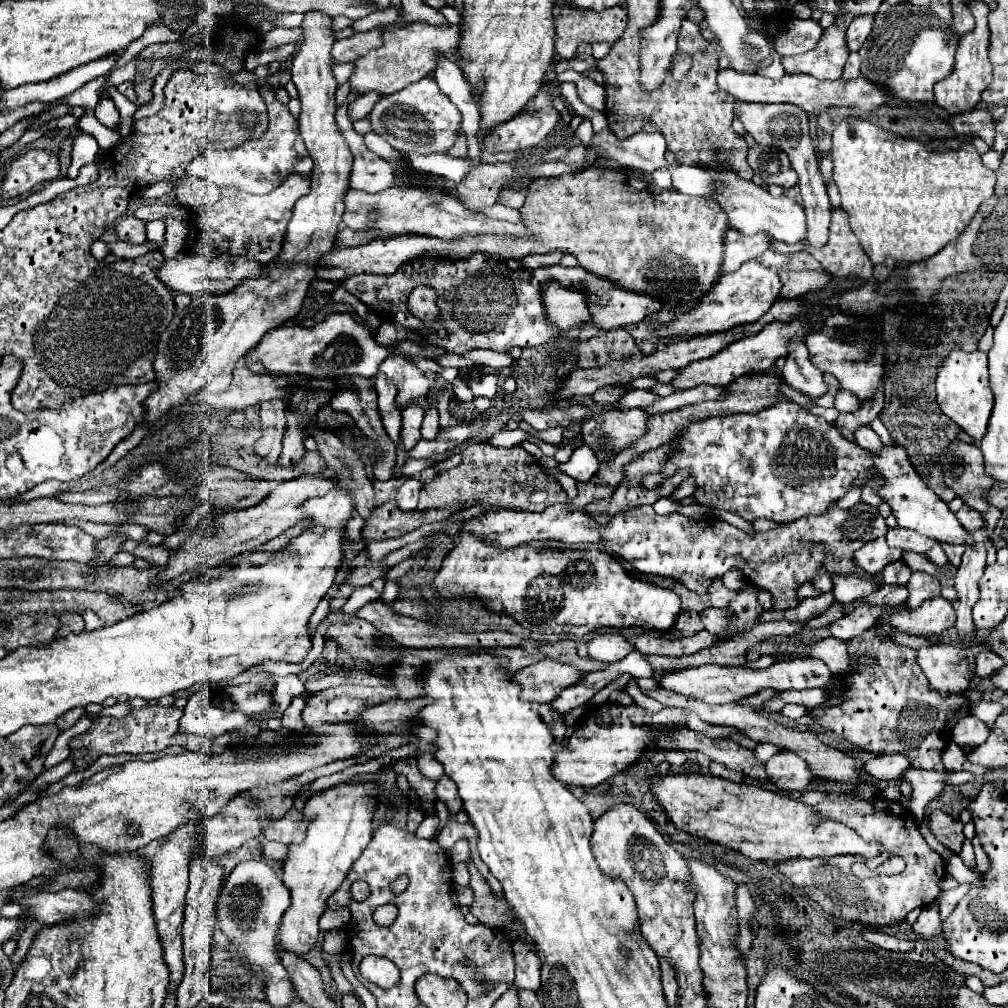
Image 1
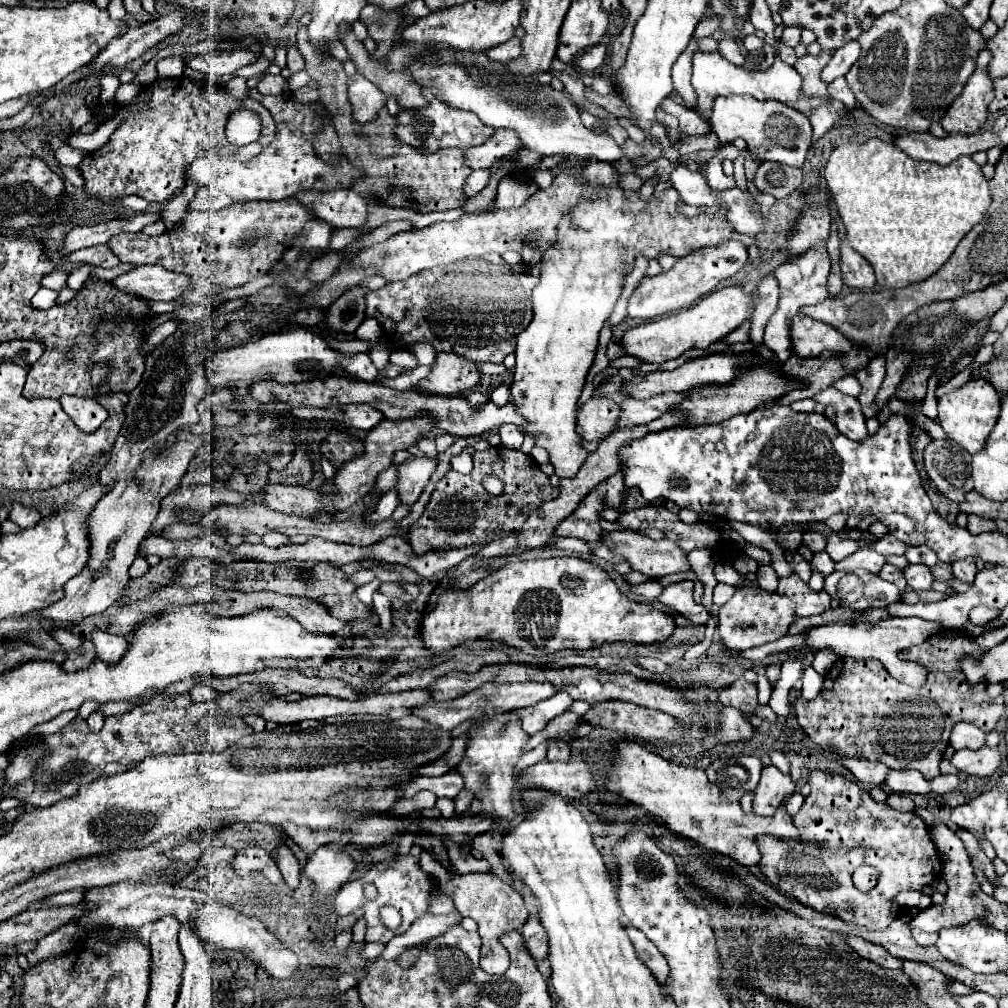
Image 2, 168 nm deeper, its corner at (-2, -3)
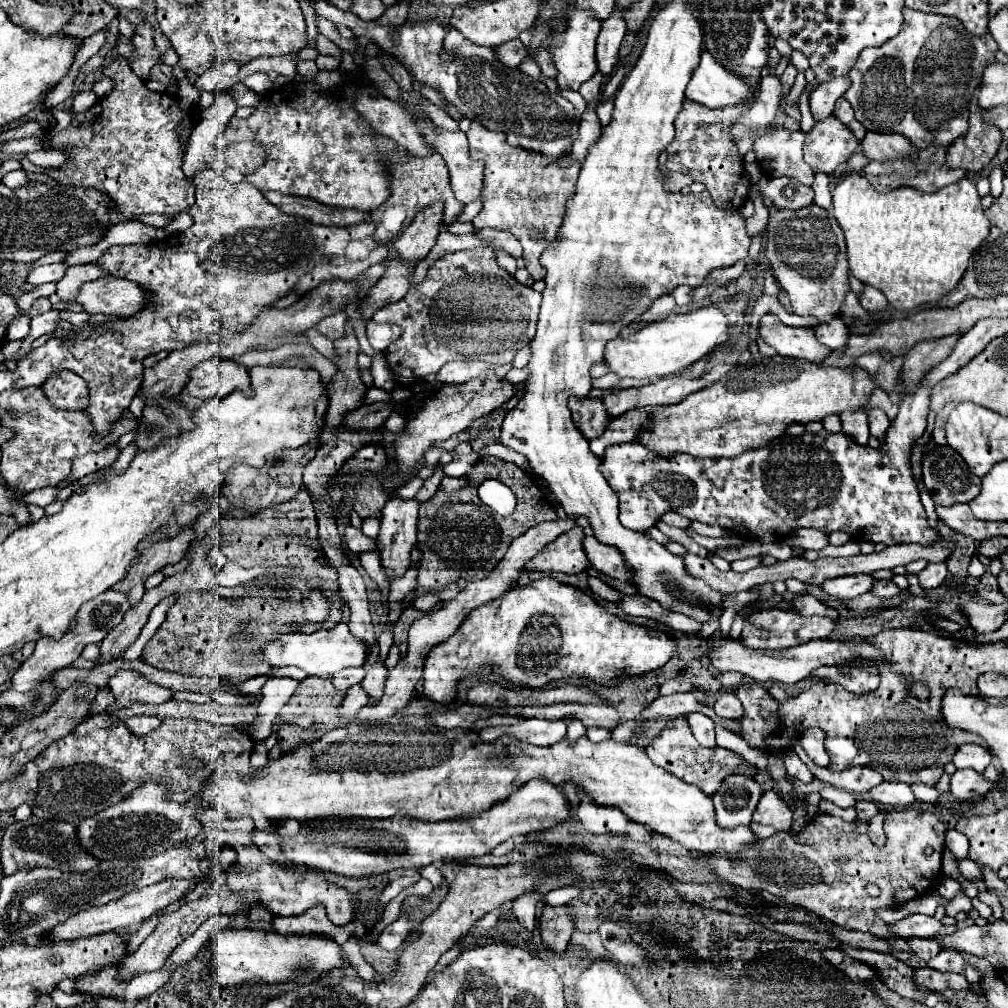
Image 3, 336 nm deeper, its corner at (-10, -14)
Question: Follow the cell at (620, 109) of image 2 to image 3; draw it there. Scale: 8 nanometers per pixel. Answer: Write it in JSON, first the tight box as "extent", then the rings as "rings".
{"extent":[578,72,608,102],"rings":[[[598,72],[590,80],[586,80],[586,82],[580,86],[578,92],[580,92],[586,102],[594,102],[594,100],[600,96],[598,90],[602,88],[602,82],[606,82],[606,80],[608,80],[608,76],[604,76]]]}

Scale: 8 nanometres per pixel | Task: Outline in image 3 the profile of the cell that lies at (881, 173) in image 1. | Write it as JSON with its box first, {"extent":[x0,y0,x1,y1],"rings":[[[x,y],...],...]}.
{"extent":[832,174,990,310],"rings":[[[850,174],[840,180],[832,190],[834,218],[840,222],[846,244],[848,244],[848,262],[854,278],[868,286],[876,286],[896,310],[914,310],[926,302],[938,302],[948,292],[952,292],[966,268],[972,252],[982,244],[990,232],[990,222],[984,216],[980,196],[972,178],[962,178],[960,184],[944,186],[938,192],[926,194],[914,188],[898,188],[886,194],[878,194],[862,174]]]}

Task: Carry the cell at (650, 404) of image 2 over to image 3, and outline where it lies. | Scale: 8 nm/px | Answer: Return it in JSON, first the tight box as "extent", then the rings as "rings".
{"extent":[592,410,650,456],"rings":[[[628,410],[620,418],[612,418],[612,422],[606,424],[604,434],[600,434],[598,438],[592,438],[592,452],[596,456],[602,456],[606,446],[624,444],[624,442],[636,442],[638,430],[642,426],[646,426],[648,422],[650,420],[648,420],[646,410]]]}

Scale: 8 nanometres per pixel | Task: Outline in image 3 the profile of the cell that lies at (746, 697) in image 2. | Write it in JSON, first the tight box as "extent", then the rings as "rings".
{"extent":[714,692,744,718],"rings":[[[724,692],[720,694],[720,698],[714,702],[714,712],[720,718],[740,718],[740,714],[744,714],[744,708],[740,706],[740,700],[732,692]]]}

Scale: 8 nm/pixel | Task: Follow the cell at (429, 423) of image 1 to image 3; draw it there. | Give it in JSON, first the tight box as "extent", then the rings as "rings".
{"extent":[414,470,442,502],"rings":[[[436,470],[434,476],[430,476],[428,480],[424,480],[424,486],[418,490],[418,494],[416,494],[414,498],[416,498],[418,502],[426,502],[426,500],[430,500],[430,498],[436,494],[436,490],[438,490],[440,480],[442,480],[442,474],[440,474],[440,470]]]}

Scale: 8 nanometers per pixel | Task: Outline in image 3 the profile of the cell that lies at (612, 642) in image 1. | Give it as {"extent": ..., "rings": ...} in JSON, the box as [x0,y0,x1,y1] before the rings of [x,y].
{"extent":[660,680,692,694],"rings":[[[668,680],[660,686],[662,694],[676,694],[676,692],[690,692],[692,686],[686,682],[678,682],[678,680]]]}

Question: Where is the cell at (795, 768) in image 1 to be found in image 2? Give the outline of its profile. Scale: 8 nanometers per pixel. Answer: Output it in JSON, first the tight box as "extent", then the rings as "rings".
{"extent":[754,765,796,815],"rings":[[[766,765],[762,769],[762,779],[754,791],[754,811],[758,815],[772,815],[772,811],[776,811],[776,807],[782,805],[786,795],[792,795],[794,791],[796,783],[790,775],[782,773],[774,765]]]}

